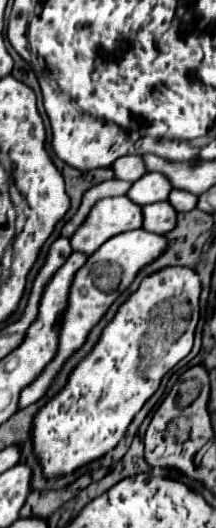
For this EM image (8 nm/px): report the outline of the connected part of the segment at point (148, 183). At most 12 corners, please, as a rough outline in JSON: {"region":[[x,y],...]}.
{"region":[[145,173],[125,195],[137,205],[165,201],[171,189],[161,173]]}

